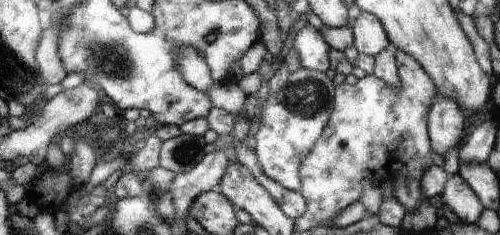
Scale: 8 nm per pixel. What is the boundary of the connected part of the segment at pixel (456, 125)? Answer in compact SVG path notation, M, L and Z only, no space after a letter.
M440 95L434 99L428 116L431 148L443 155L456 147L464 130L465 113L456 99Z

